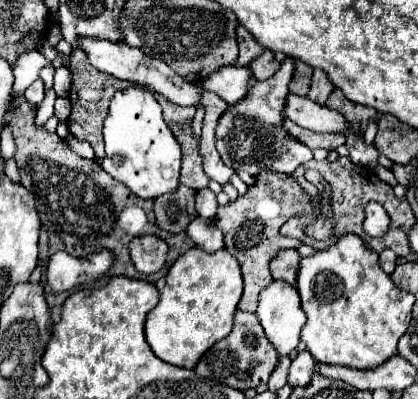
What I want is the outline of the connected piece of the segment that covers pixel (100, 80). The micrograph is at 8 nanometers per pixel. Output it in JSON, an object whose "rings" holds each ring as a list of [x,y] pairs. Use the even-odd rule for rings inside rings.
{"rings":[[[72,50],[70,54],[70,72],[72,72],[72,88],[70,88],[70,106],[72,106],[72,114],[68,118],[68,130],[78,136],[78,138],[88,141],[95,151],[96,163],[100,166],[105,151],[103,149],[102,129],[103,123],[107,116],[108,106],[113,94],[124,88],[124,84],[128,82],[110,78],[108,74],[102,74],[98,70],[94,70],[92,66],[86,64],[86,54],[82,54],[82,50]]]}

